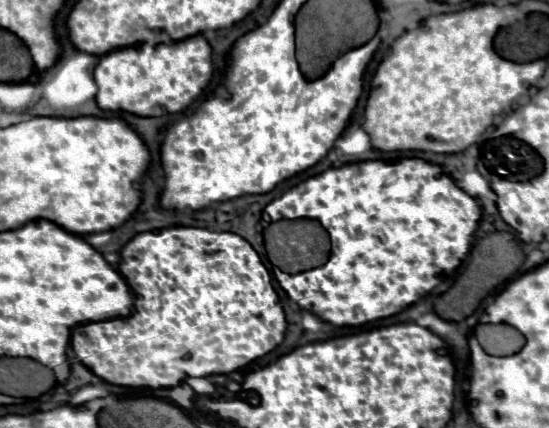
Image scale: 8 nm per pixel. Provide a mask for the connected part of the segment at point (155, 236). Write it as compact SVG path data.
M174 226L174 228L156 230L156 232L142 232L142 234L136 234L122 248L122 262L120 262L118 270L128 280L130 290L136 298L134 300L134 312L128 318L114 318L114 320L106 320L106 322L90 322L90 324L74 328L74 332L72 332L72 350L78 356L78 360L86 368L90 368L96 376L104 378L110 384L130 386L130 388L174 388L174 386L178 386L180 382L184 382L186 378L192 378L192 376L230 374L230 372L236 372L236 370L244 368L246 364L254 362L256 358L272 352L284 340L288 322L286 322L284 308L278 300L278 292L272 286L270 272L264 266L258 252L250 246L250 242L246 242L242 236L238 236L234 232L212 232L212 230L206 230L206 228L190 228L190 226Z

